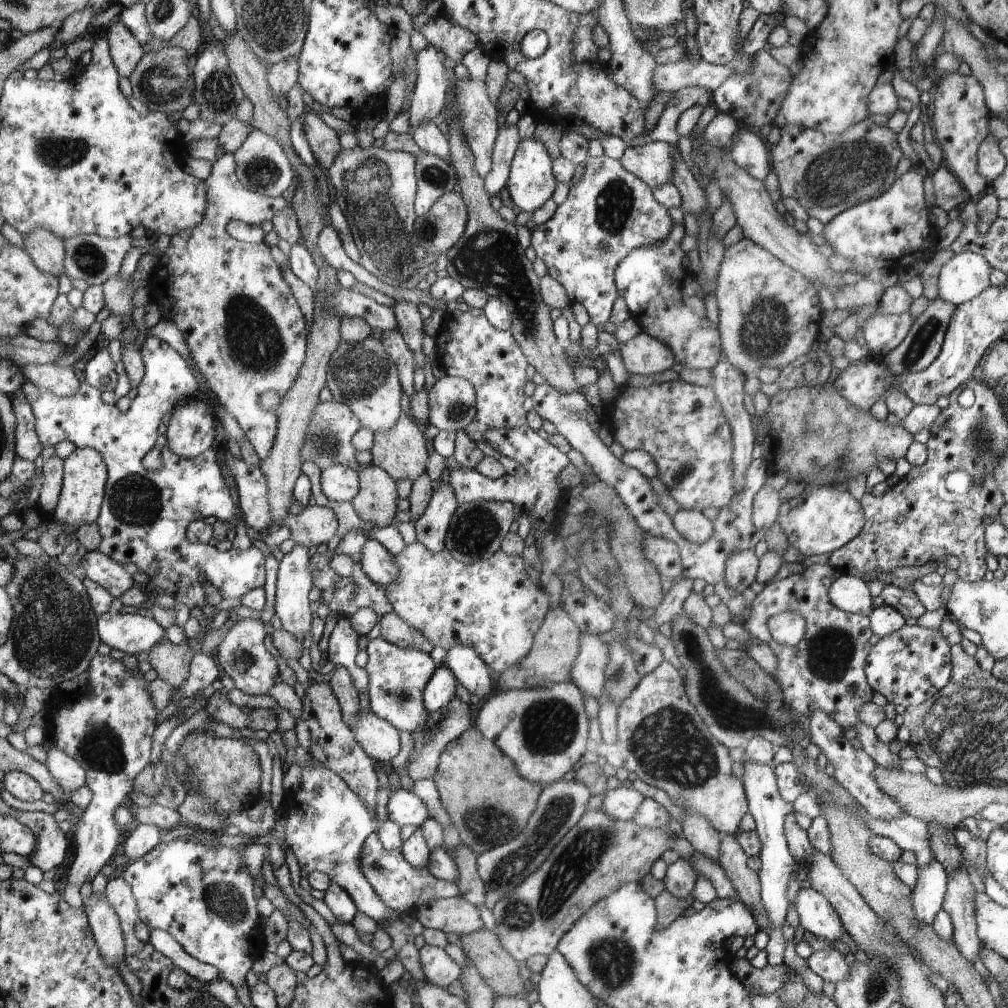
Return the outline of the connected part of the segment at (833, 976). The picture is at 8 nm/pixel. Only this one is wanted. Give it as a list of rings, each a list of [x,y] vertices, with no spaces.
[[[829,948],[818,950],[807,959],[807,962],[814,974],[818,974],[824,982],[836,985],[846,980],[850,974],[845,956],[838,950]]]

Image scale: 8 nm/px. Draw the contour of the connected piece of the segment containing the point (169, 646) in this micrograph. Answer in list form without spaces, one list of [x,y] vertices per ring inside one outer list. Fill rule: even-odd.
[[[165,637],[162,642],[152,646],[148,652],[148,661],[158,677],[173,688],[180,688],[188,678],[188,668],[196,650],[192,650],[187,642],[174,645]]]

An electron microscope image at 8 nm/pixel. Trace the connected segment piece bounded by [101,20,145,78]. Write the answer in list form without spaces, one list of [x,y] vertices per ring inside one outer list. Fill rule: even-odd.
[[[120,20],[103,28],[101,33],[110,44],[111,58],[119,76],[129,78],[144,57],[143,44]]]

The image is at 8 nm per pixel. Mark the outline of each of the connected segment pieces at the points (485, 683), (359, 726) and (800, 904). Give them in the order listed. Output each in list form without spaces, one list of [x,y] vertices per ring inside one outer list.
[[[457,643],[447,651],[444,661],[446,667],[454,674],[470,695],[476,694],[484,700],[492,692],[492,676],[488,664],[472,646]]]
[[[358,712],[358,722],[352,728],[362,749],[379,763],[391,763],[400,750],[400,731],[374,712]]]
[[[800,888],[794,900],[800,926],[812,936],[828,942],[836,942],[845,929],[832,904],[812,888]]]

